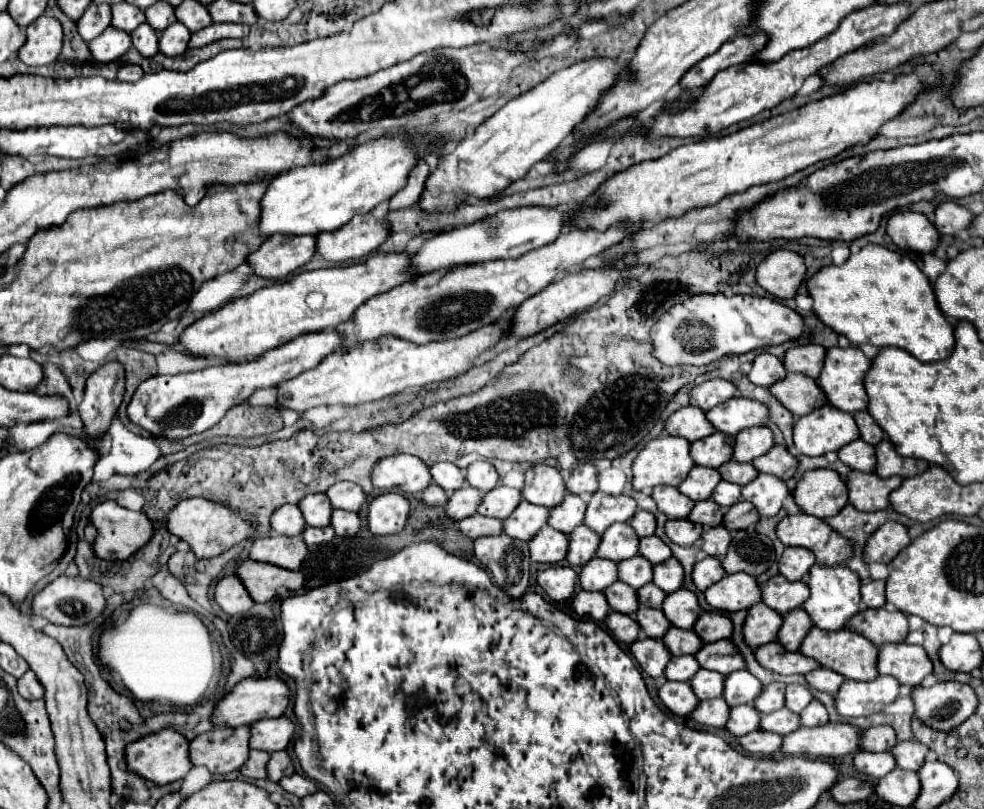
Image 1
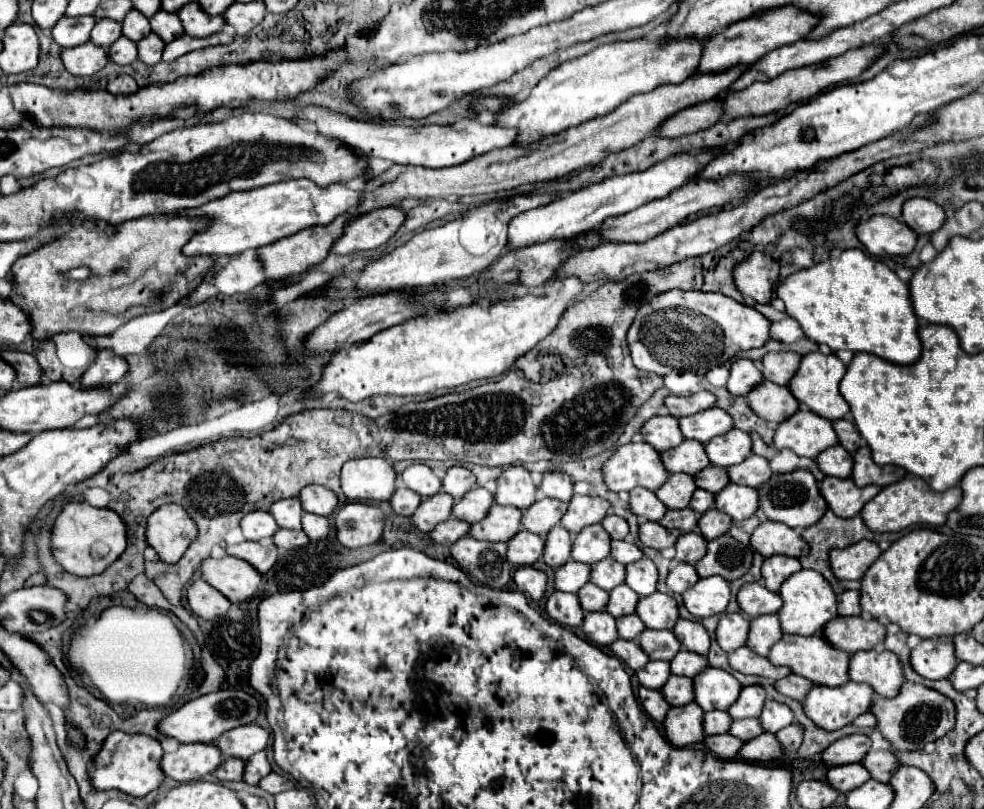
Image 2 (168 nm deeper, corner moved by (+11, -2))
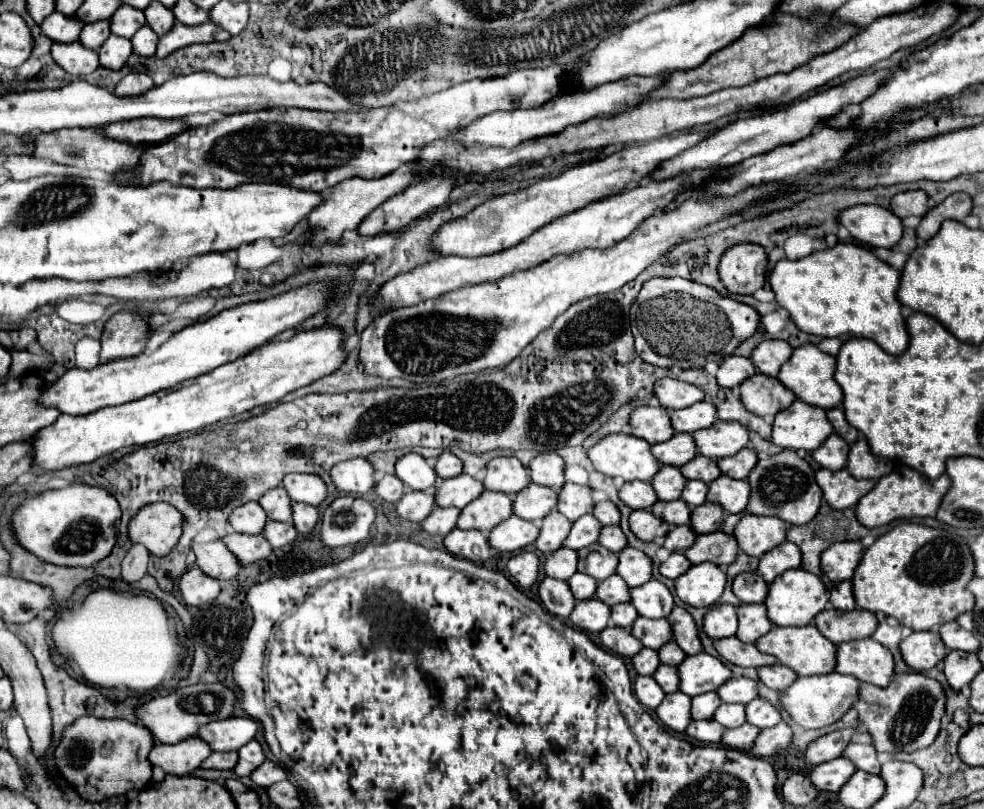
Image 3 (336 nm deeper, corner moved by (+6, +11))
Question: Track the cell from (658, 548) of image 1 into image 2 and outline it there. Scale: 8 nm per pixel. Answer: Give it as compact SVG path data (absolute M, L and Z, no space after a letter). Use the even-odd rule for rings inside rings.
M612 541L612 557L622 563L622 565L628 565L628 563L634 563L634 561L640 561L644 557L642 549L636 547L634 543L628 543L628 541Z

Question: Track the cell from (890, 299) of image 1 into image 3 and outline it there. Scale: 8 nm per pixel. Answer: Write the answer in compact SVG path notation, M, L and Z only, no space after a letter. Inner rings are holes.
M837 244L835 248L819 250L799 260L779 260L769 274L769 284L777 304L789 312L793 324L805 334L841 340L861 336L881 344L887 354L901 354L909 344L905 318L901 316L901 304L895 298L895 290L899 288L899 270L875 258L869 248L859 244Z

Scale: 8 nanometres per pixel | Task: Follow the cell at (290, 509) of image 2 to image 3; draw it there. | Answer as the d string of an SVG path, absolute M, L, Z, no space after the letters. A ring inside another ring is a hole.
M281 486L265 492L259 498L259 506L265 510L269 520L291 522L291 500L289 500L287 492Z

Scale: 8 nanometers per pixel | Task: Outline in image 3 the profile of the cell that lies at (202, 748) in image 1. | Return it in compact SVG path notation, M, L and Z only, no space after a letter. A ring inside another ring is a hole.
M187 738L179 744L161 744L155 740L149 752L149 762L163 768L167 774L191 774L211 754L211 748L199 738Z

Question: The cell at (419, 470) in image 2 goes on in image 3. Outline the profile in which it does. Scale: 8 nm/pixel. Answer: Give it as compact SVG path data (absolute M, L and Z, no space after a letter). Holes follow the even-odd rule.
M405 454L395 464L395 476L409 488L409 490L429 490L435 484L435 470L425 462L419 454Z

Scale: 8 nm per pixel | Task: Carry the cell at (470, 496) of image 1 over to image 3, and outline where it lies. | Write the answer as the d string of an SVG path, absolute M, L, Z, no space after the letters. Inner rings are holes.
M423 490L423 492L405 492L401 496L401 500L397 500L395 504L395 512L409 522L423 522L429 512L435 506L435 498L431 490Z

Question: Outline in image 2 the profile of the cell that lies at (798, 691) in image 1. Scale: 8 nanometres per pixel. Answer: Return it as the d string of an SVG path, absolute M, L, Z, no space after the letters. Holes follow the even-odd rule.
M768 699L766 705L764 705L764 711L758 719L768 733L778 733L782 727L786 727L794 721L794 713L788 705L778 703L774 699Z

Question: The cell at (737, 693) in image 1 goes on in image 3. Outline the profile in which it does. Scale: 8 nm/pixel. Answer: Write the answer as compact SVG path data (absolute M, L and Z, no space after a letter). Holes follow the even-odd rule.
M699 652L695 656L687 656L683 664L677 666L679 672L679 692L687 696L697 696L703 692L711 692L725 684L733 674L731 670L715 656Z

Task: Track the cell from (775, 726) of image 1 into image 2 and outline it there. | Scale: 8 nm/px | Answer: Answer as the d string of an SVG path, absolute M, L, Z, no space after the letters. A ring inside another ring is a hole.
M734 719L730 725L730 733L742 741L750 741L762 733L762 725L758 719Z

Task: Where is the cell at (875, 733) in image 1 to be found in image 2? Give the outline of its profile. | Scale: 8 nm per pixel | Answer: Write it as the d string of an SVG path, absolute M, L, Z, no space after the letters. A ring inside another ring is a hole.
M848 735L834 741L824 753L822 761L826 765L844 765L844 763L858 763L870 749L870 739L866 735Z

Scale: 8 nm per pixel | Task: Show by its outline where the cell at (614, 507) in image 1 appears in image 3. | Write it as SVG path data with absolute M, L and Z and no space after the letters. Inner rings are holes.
M563 484L559 490L559 504L557 510L567 516L571 522L575 522L579 516L591 512L593 500L591 500L591 488L589 486L577 486L577 484Z

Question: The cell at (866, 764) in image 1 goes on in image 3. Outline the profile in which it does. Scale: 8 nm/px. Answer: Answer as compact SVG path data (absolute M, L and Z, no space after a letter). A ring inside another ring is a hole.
M835 758L831 762L823 762L815 766L809 772L809 780L821 792L839 792L839 788L845 784L845 780L851 778L853 772L855 772L855 766L849 760Z

